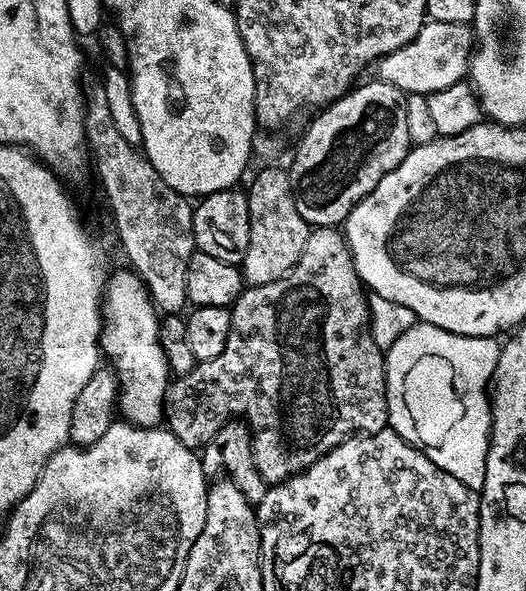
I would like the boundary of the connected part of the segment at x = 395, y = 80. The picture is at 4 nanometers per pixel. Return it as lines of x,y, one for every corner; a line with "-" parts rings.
425,20
418,35
410,39
410,43
380,58
378,77
379,80
398,87
406,95
437,93
451,85
459,85
465,80
473,48
474,34
468,25

